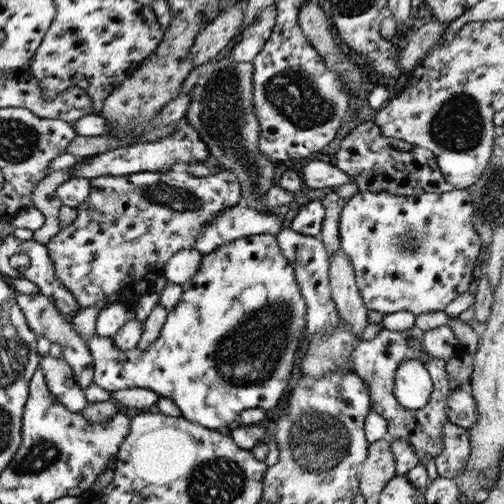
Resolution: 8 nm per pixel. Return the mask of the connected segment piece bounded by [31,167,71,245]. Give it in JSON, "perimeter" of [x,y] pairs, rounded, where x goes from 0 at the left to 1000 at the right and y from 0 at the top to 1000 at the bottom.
{"perimeter":[[[141,331],[101,339],[69,365],[69,373],[62,381],[63,409],[79,417],[87,429],[85,446],[63,458],[63,474],[81,484],[93,484],[95,476],[105,472],[105,466],[119,454],[113,425],[117,421],[115,413],[123,405],[111,391],[111,373],[137,353],[137,345],[141,345]]]}

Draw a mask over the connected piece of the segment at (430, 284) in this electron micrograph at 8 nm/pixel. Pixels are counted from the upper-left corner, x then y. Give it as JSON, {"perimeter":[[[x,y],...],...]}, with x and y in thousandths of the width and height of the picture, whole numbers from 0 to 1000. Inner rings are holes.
{"perimeter":[[[899,375],[891,381],[875,385],[835,385],[835,389],[784,389],[772,385],[768,377],[712,377],[706,385],[696,389],[673,423],[673,480],[675,492],[685,500],[696,532],[700,532],[702,563],[710,571],[712,583],[720,595],[724,611],[734,617],[754,619],[770,625],[782,619],[808,617],[815,623],[829,625],[835,621],[855,617],[879,617],[883,605],[915,583],[927,577],[935,550],[942,540],[950,540],[944,532],[944,512],[950,512],[950,498],[954,496],[954,480],[938,456],[935,444],[935,423],[938,423],[938,409],[935,409],[935,385],[927,375]]]}

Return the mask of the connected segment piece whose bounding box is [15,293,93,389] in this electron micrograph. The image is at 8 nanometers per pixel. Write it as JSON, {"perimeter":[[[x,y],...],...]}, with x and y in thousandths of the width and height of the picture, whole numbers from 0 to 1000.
{"perimeter":[[[32,581],[30,595],[38,613],[42,613],[42,621],[46,621],[54,647],[58,647],[71,667],[85,667],[85,671],[93,671],[99,683],[117,683],[123,698],[121,710],[143,734],[149,758],[163,772],[185,760],[185,714],[181,714],[177,690],[173,690],[165,673],[149,661],[145,645],[137,641],[137,631],[113,615],[103,593],[95,587],[83,585],[81,581]]]}

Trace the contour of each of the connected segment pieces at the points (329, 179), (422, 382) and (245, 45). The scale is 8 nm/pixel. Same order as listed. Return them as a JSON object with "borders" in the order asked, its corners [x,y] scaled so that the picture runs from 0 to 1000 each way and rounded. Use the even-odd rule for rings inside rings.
{"borders":[[[[623,315],[619,319],[613,319],[607,327],[597,329],[597,357],[601,363],[605,363],[611,373],[649,373],[649,371],[659,371],[659,373],[669,373],[677,365],[685,365],[685,361],[696,361],[704,359],[710,361],[708,357],[702,357],[700,353],[692,353],[692,349],[681,345],[677,337],[673,337],[669,331],[661,327],[653,327],[651,323],[645,323],[641,319],[635,319],[633,315]]],[[[808,712],[784,732],[776,778],[800,810],[837,810],[853,790],[857,758],[839,712]]],[[[542,14],[524,18],[508,38],[508,44],[488,58],[478,79],[454,103],[466,125],[498,125],[504,111],[518,99],[544,52],[548,22]]]]}

